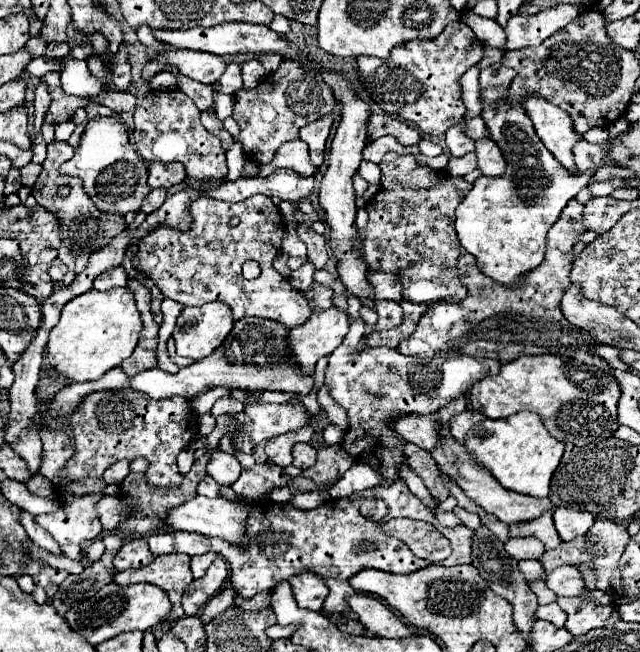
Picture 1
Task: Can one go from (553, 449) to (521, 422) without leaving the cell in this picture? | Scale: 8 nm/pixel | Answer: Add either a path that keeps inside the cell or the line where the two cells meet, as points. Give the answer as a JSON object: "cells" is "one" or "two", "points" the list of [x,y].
{"cells":"one","points":[[536,440]]}

